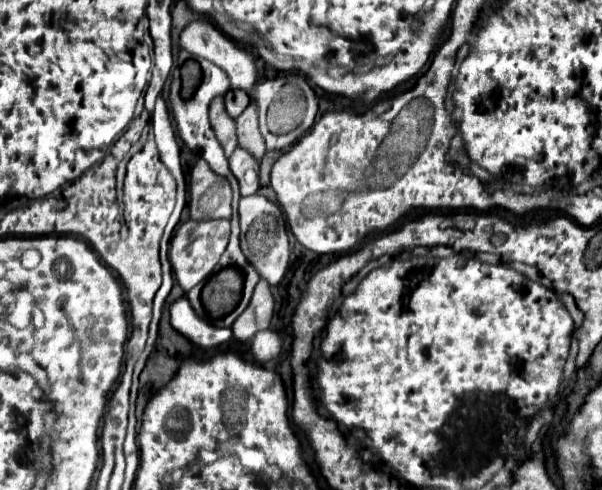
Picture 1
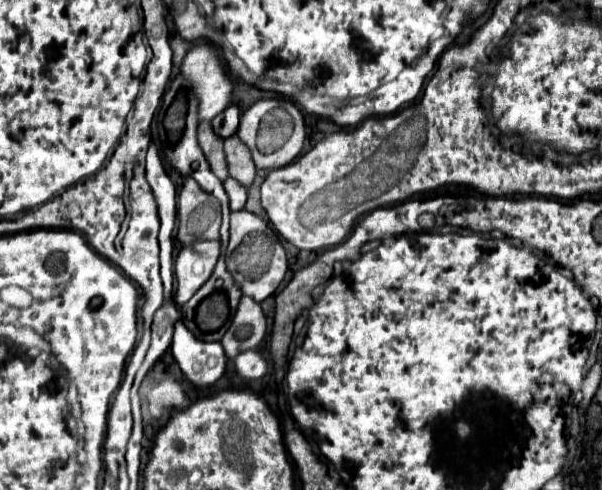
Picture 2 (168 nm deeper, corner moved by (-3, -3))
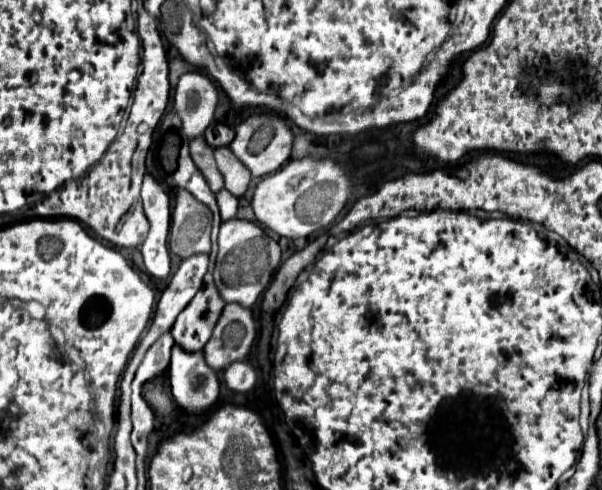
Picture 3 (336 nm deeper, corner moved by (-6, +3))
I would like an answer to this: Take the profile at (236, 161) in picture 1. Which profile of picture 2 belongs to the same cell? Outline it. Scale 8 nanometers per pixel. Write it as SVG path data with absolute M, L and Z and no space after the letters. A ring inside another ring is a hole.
M227 178L223 182L223 188L227 190L227 196L229 196L229 206L231 206L231 212L237 212L245 206L247 202L247 188L241 186L239 182L235 182L233 178Z

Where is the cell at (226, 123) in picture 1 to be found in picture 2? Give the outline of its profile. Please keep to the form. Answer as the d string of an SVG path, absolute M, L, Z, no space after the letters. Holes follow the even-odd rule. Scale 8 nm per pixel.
M205 122L205 124L199 124L199 128L197 128L197 140L199 140L199 146L201 146L207 162L209 162L211 172L221 182L225 182L227 162L225 162L225 156L223 156L223 138L217 138L211 130L211 124Z

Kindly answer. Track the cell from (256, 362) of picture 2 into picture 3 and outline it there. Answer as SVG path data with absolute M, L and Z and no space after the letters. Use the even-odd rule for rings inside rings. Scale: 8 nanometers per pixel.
M238 360L224 370L224 384L234 392L248 392L256 384L256 370L250 362Z

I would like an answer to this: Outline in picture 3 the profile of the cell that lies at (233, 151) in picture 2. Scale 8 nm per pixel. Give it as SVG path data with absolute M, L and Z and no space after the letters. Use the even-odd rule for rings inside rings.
M220 146L214 152L216 162L218 162L218 170L224 176L224 186L234 194L234 196L242 196L252 180L252 174L248 168L244 168L244 164L234 156L234 152L230 150L230 146Z

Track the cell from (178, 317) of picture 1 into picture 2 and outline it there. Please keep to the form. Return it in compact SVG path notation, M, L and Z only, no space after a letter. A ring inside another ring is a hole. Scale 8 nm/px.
M181 320L175 326L171 352L179 370L195 388L211 388L225 372L227 360L221 344L195 338Z

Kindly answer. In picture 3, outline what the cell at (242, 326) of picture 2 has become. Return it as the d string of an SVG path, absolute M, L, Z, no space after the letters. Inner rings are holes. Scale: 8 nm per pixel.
M226 304L210 342L204 346L208 364L218 372L250 354L256 340L256 320L250 308Z

